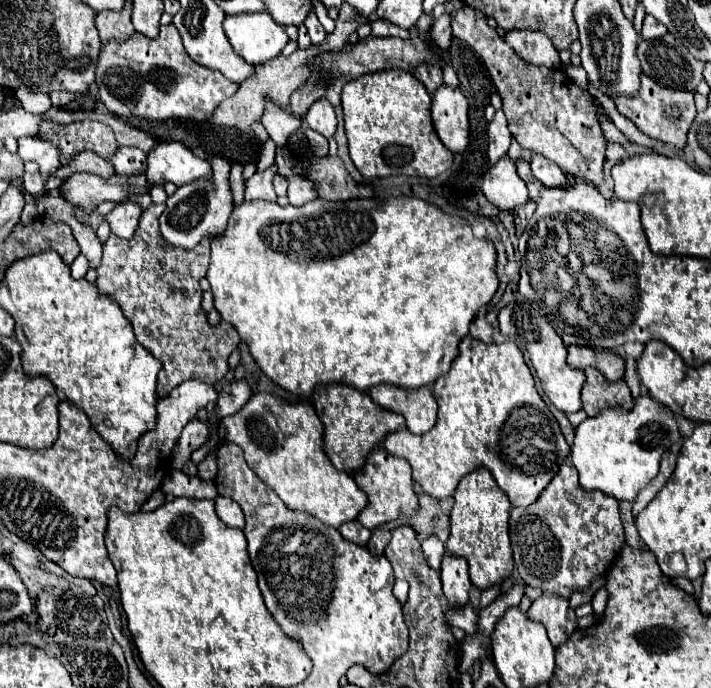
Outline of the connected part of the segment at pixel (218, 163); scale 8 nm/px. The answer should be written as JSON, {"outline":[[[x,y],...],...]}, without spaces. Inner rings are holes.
{"outline":[[[219,157],[209,159],[213,165],[213,185],[207,185],[205,181],[197,181],[195,185],[179,187],[169,199],[167,209],[161,215],[159,229],[165,239],[167,247],[181,247],[181,249],[193,249],[201,243],[201,239],[209,237],[221,237],[227,227],[227,219],[233,211],[231,203],[231,189],[229,189],[229,163]]]}

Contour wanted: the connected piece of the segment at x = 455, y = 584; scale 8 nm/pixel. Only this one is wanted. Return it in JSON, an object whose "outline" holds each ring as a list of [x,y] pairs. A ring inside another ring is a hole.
{"outline":[[[445,553],[441,565],[441,581],[443,581],[443,595],[453,607],[467,603],[471,581],[469,581],[469,565],[465,559],[451,557],[449,553]]]}

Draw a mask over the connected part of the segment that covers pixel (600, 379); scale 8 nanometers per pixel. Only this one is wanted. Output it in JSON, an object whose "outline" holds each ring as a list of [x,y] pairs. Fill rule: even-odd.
{"outline":[[[587,367],[585,375],[587,375],[587,383],[583,385],[581,401],[583,401],[583,411],[589,417],[595,417],[603,409],[609,409],[609,407],[633,409],[631,391],[625,381],[611,383],[593,367]]]}

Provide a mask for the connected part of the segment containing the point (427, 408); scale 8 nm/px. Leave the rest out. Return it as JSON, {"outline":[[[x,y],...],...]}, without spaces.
{"outline":[[[379,385],[379,389],[373,389],[369,395],[381,409],[403,415],[407,421],[407,429],[415,435],[431,431],[437,423],[439,405],[433,397],[431,387],[417,389],[415,393],[403,393],[403,389],[391,389],[391,385]]]}

